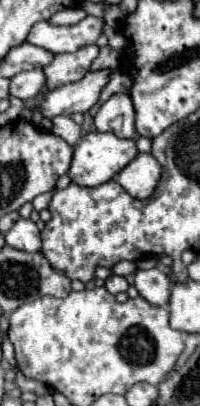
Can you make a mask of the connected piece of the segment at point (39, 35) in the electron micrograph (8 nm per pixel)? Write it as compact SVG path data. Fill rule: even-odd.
M86 17L76 25L52 25L48 19L44 19L34 23L26 41L58 55L78 51L86 45L94 45L100 35L102 19L98 17Z

